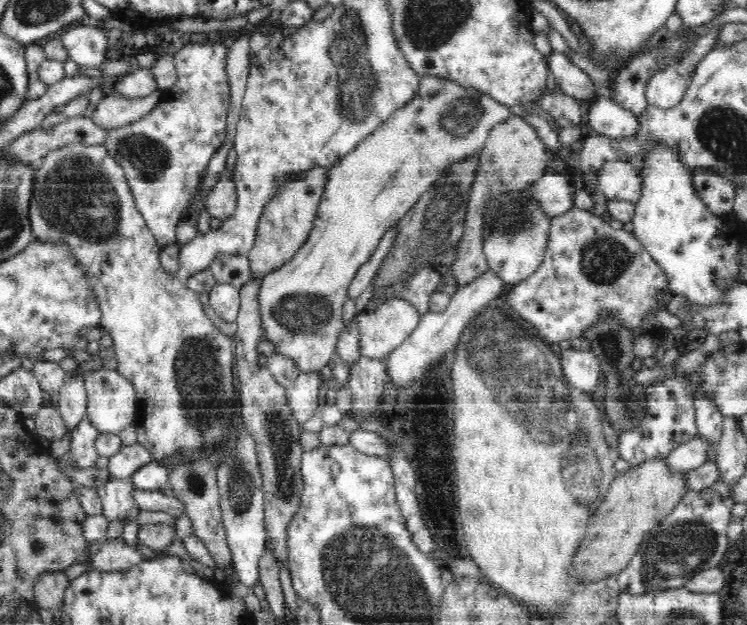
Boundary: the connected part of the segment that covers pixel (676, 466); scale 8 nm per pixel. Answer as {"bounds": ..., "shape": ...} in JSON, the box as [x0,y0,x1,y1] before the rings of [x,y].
{"bounds":[666,435,710,474],"shape":[[[697,435],[686,445],[678,446],[666,457],[670,471],[687,474],[687,472],[697,469],[708,461],[710,445],[702,436]]]}

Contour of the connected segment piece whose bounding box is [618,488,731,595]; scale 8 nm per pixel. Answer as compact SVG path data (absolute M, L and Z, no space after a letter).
M709 488L685 494L675 509L651 530L627 568L618 574L620 590L634 595L675 590L683 587L693 574L717 567L730 544L726 537L730 518L730 503L719 494L711 492Z

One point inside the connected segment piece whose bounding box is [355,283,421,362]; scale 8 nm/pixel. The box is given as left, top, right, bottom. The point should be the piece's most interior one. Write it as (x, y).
(379, 333)

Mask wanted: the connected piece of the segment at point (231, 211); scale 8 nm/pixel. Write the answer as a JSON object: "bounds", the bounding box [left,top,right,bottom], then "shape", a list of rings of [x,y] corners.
{"bounds":[206,168,237,222],"shape":[[[228,168],[218,177],[218,182],[214,184],[212,192],[206,198],[206,212],[210,217],[218,219],[220,222],[227,221],[235,216],[237,206],[236,184],[233,175]]]}

